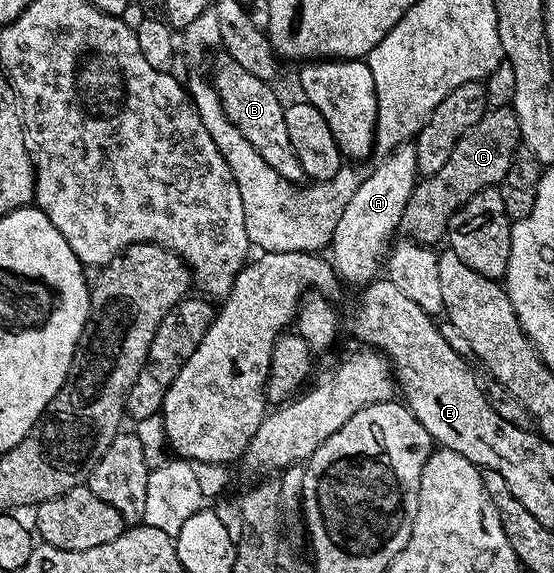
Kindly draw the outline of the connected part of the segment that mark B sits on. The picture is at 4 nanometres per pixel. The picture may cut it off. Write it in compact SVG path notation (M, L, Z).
M221 57L218 61L211 82L231 125L235 125L235 129L255 145L259 157L263 157L279 177L300 184L305 179L303 165L299 165L299 157L295 157L295 148L291 146L291 137L287 134L286 104L281 103L280 97L273 92L274 84L247 73L243 65L235 65L235 61L228 57Z

